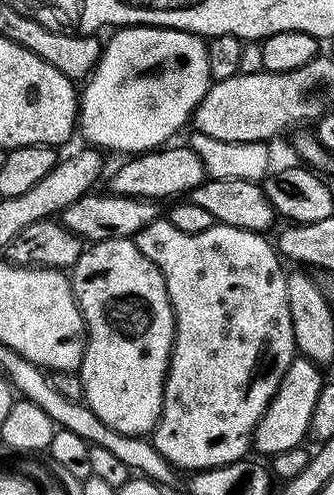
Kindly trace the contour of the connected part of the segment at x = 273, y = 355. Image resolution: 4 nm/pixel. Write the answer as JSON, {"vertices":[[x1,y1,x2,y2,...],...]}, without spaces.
{"vertices":[[169,219,149,223,134,235,137,251,161,271,175,311,175,346,153,444,176,470,220,468,246,458,253,445,255,425,297,356,287,302,287,273,276,246,267,239,262,233,218,223,200,233,186,233,177,231]]}

